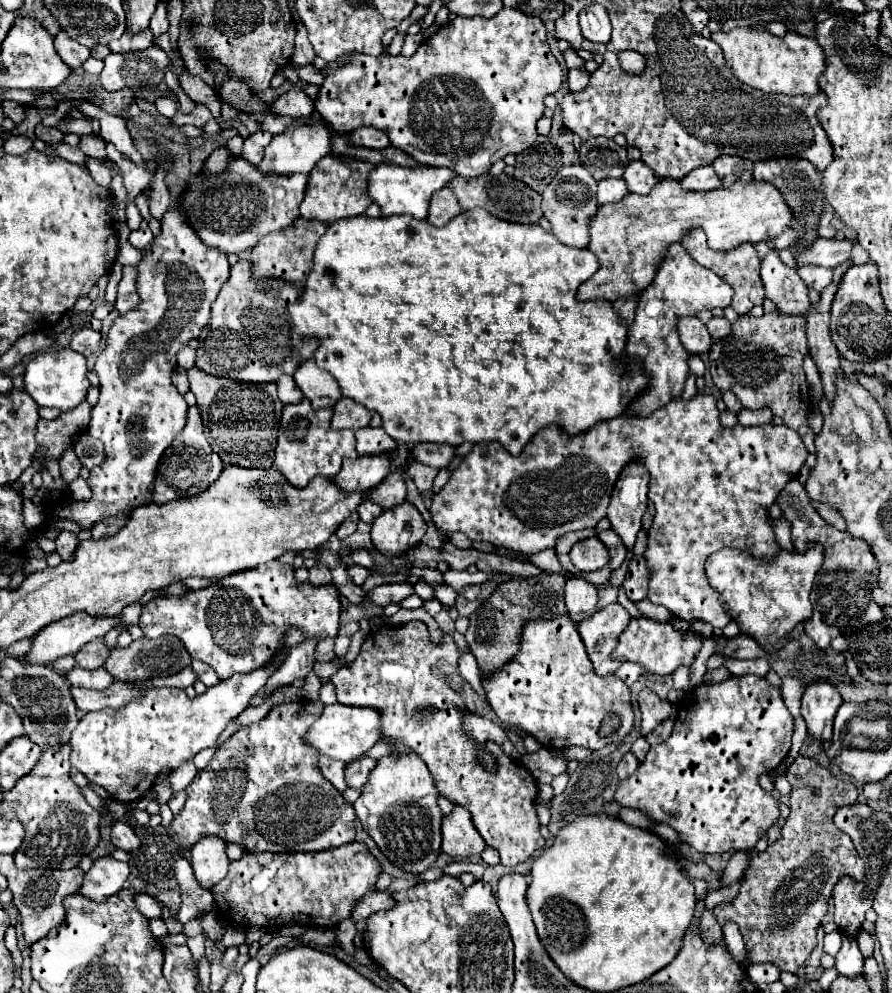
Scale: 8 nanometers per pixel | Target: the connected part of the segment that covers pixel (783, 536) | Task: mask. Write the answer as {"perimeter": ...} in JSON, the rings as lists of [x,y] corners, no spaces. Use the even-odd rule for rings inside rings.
{"perimeter":[[[786,519],[774,521],[774,533],[776,533],[776,541],[780,543],[782,549],[794,551],[794,545],[792,545],[792,539],[790,539],[790,523]]]}

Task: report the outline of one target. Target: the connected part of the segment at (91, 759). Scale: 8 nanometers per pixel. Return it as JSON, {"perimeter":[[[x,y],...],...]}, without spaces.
{"perimeter":[[[300,629],[286,631],[286,649],[266,669],[246,675],[234,675],[208,687],[206,693],[190,699],[182,689],[152,687],[146,689],[138,701],[130,701],[122,709],[102,709],[96,713],[84,713],[78,727],[72,731],[72,755],[70,763],[90,781],[110,793],[120,803],[132,803],[142,799],[156,783],[156,777],[164,771],[176,771],[182,763],[192,761],[196,753],[218,745],[220,733],[236,719],[250,703],[250,697],[266,685],[268,677],[278,669],[282,657],[290,653],[294,645],[302,641]]]}

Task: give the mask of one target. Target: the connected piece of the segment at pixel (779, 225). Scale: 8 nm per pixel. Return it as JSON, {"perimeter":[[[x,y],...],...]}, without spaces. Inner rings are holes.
{"perimeter":[[[662,179],[650,195],[628,193],[622,201],[598,209],[590,221],[588,249],[600,259],[602,267],[578,289],[578,299],[616,301],[618,297],[644,291],[654,281],[668,245],[680,243],[690,229],[704,229],[710,249],[732,251],[742,243],[760,243],[778,237],[790,221],[792,213],[772,183],[750,181],[750,185],[744,185],[736,181],[728,189],[692,193],[684,191],[678,181]]]}

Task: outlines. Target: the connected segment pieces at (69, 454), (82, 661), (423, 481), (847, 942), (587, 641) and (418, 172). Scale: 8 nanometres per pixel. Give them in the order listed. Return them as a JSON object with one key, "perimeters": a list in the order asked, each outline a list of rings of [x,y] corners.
{"perimeters":[[[[68,449],[66,453],[62,453],[60,473],[62,473],[62,477],[64,477],[66,483],[72,483],[72,481],[80,475],[80,469],[82,469],[82,463],[80,463],[80,459],[76,457],[74,449]]],[[[94,639],[86,643],[76,655],[76,665],[82,669],[98,669],[106,663],[108,659],[108,649],[104,647],[104,639]]],[[[410,459],[410,461],[406,463],[406,471],[408,471],[408,477],[416,483],[420,495],[424,495],[426,491],[430,491],[432,481],[434,481],[434,477],[438,475],[438,469],[426,467],[426,465],[422,465],[422,463],[416,461],[416,459]]],[[[844,937],[842,949],[836,955],[836,969],[844,977],[854,977],[862,973],[862,967],[864,967],[864,957],[858,949],[858,943],[852,937]]],[[[614,603],[576,625],[598,675],[610,675],[622,665],[622,661],[612,659],[610,655],[616,649],[618,637],[622,635],[630,619],[630,613],[618,603]]],[[[378,163],[368,177],[368,195],[380,207],[380,217],[408,213],[414,219],[426,219],[432,193],[442,189],[452,177],[456,177],[456,173],[446,167],[402,167],[394,163]]]]}

